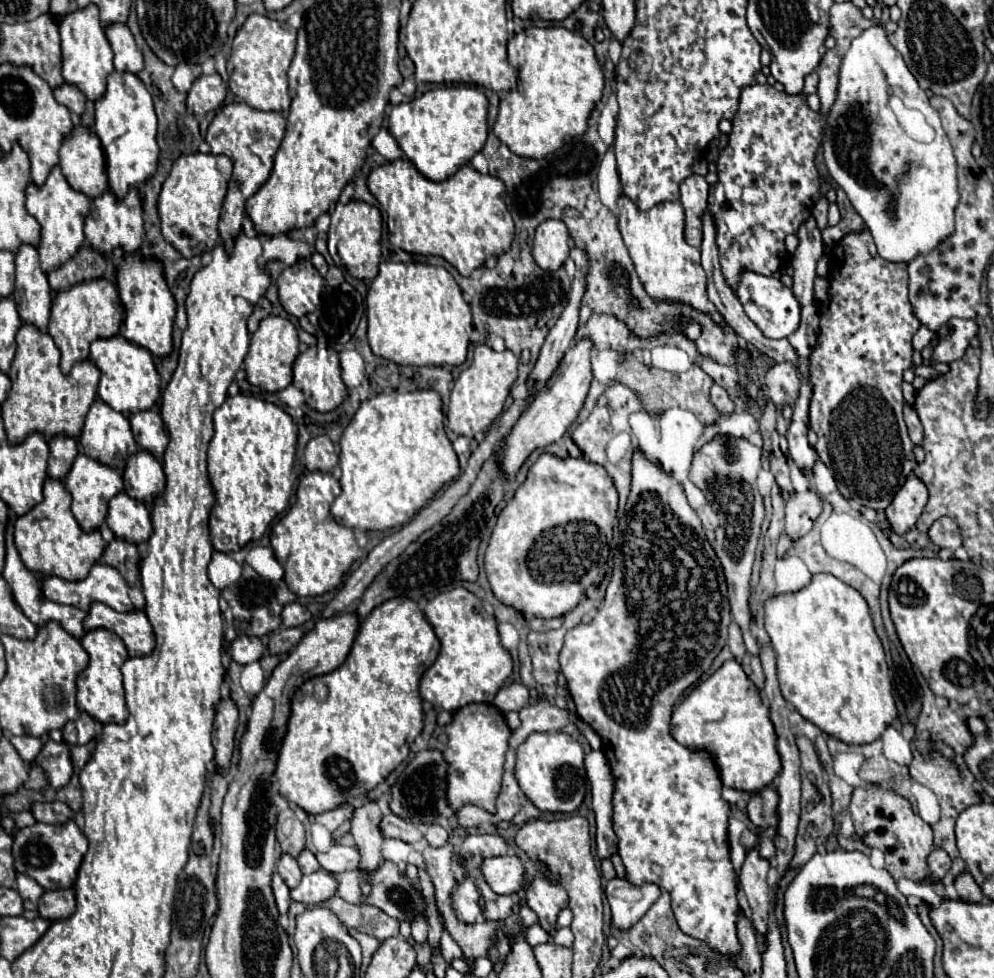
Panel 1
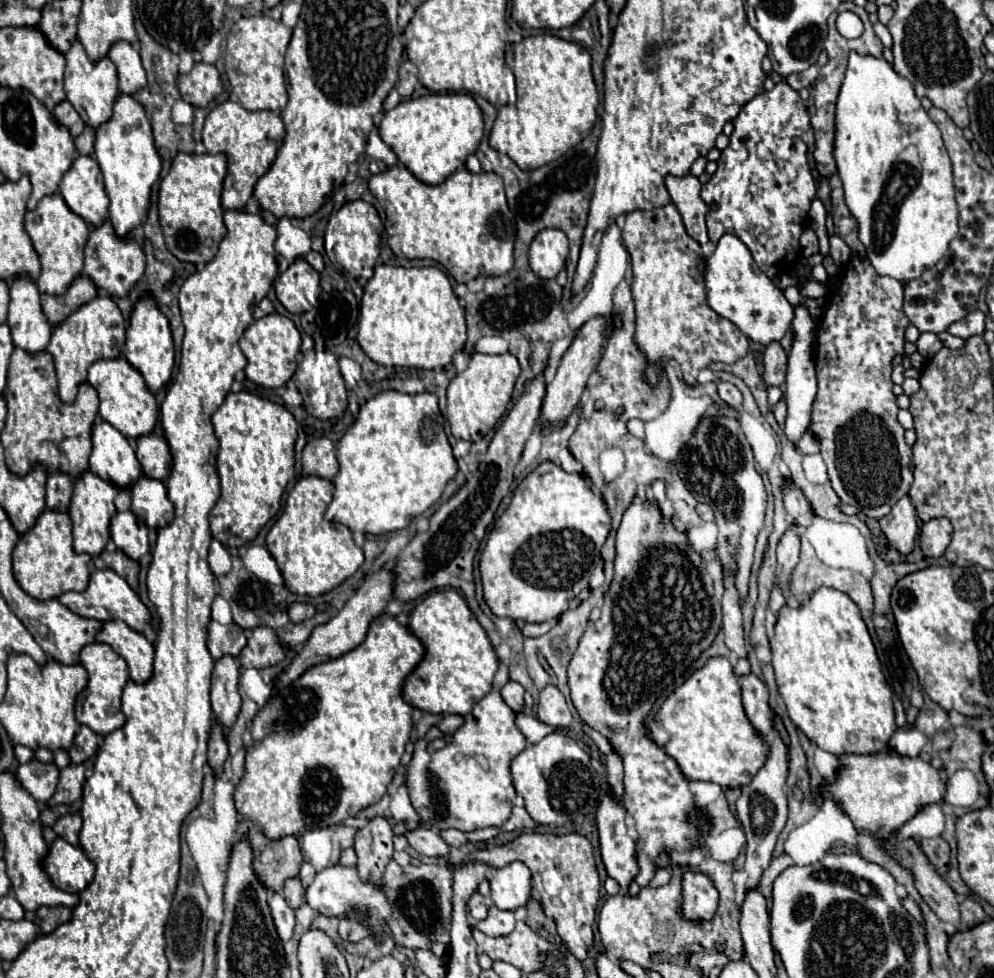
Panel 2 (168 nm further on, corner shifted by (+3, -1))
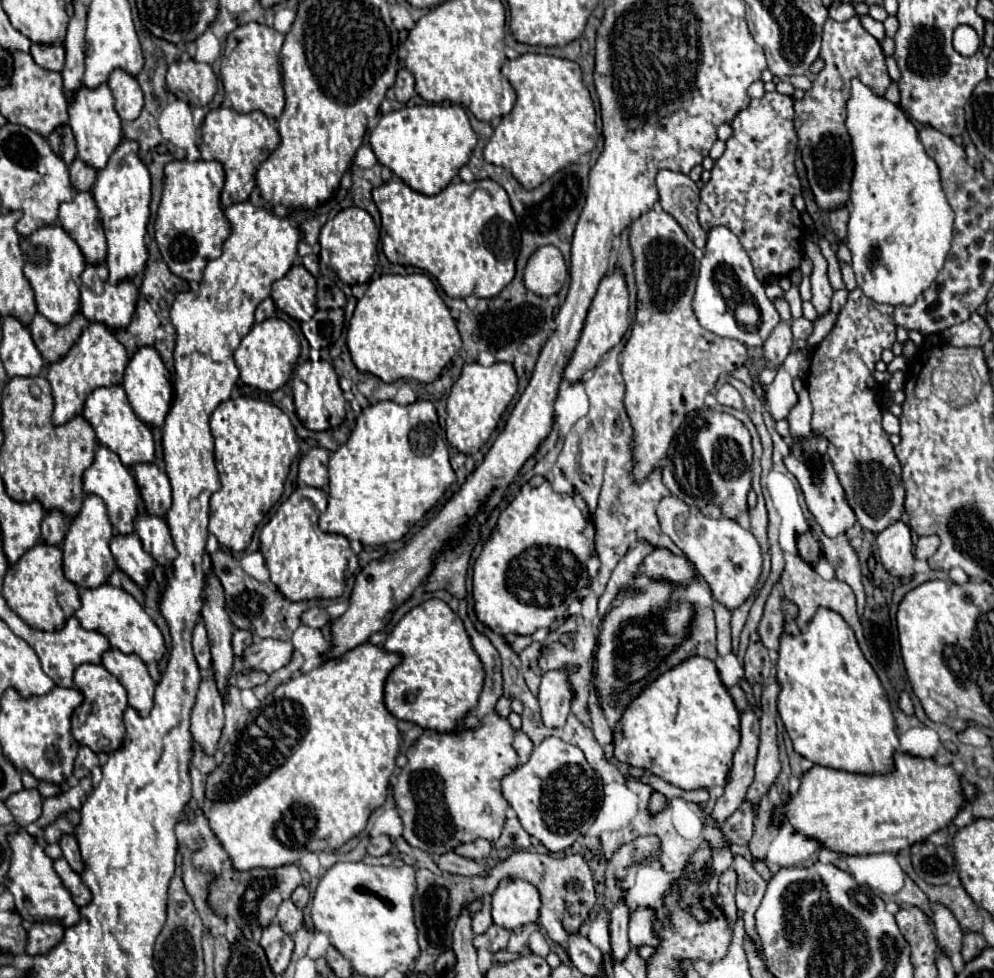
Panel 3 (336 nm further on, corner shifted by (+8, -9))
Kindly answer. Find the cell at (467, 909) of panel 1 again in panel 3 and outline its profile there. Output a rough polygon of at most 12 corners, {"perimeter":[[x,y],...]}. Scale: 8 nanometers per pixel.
{"perimeter":[[491,902],[473,916],[473,932],[483,934],[493,924]]}

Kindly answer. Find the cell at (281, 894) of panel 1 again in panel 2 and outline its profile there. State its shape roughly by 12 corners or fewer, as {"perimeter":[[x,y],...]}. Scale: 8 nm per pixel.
{"perimeter":[[268,892],[278,936],[292,938],[294,910],[280,892]]}

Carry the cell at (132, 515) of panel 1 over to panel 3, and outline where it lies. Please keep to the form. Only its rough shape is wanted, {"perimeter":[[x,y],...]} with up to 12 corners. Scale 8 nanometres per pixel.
{"perimeter":[[135,534],[115,536],[111,552],[119,570],[147,586],[153,558]]}

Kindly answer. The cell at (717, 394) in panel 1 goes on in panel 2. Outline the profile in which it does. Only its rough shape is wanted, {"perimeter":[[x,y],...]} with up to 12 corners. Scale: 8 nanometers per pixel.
{"perimeter":[[718,382],[718,394],[728,406],[742,408],[742,394],[730,382]]}

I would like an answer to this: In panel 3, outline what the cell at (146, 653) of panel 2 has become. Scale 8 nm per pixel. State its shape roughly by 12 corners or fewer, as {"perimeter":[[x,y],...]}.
{"perimeter":[[111,648],[103,666],[123,684],[129,706],[147,716],[155,682],[135,654]]}

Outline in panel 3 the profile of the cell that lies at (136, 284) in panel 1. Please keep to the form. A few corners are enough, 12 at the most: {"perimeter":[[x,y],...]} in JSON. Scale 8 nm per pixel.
{"perimeter":[[139,348],[123,388],[135,414],[161,428],[171,374],[155,348]]}

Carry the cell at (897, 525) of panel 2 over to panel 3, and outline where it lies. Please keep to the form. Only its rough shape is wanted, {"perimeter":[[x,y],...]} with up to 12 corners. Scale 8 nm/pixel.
{"perimeter":[[903,522],[877,534],[883,568],[913,576],[913,542]]}

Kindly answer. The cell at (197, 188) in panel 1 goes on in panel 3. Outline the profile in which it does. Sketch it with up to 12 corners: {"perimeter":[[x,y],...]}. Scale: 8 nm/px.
{"perimeter":[[165,166],[155,240],[169,270],[199,282],[231,224],[223,166]]}

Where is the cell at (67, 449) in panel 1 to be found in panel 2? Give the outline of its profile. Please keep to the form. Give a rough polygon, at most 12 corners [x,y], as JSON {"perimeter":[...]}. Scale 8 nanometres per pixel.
{"perimeter":[[54,470],[46,480],[46,508],[66,510],[72,478]]}

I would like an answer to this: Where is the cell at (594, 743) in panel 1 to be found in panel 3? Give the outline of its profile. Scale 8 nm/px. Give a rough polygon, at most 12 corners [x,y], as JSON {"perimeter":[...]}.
{"perimeter":[[515,732],[513,748],[519,762],[525,764],[533,750],[531,740],[523,732]]}

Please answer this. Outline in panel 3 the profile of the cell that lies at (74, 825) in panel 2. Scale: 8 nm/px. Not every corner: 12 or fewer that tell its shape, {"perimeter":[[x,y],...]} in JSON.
{"perimeter":[[61,836],[63,858],[77,874],[85,870],[75,836]]}

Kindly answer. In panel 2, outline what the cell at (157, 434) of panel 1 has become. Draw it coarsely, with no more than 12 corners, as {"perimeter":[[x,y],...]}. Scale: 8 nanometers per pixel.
{"perimeter":[[160,432],[136,438],[146,476],[166,480],[172,456]]}

